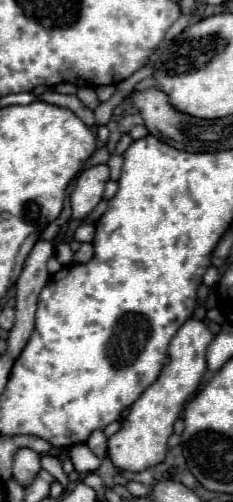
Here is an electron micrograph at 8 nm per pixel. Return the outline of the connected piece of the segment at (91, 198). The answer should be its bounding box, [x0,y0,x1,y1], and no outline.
[71,165,109,220]

